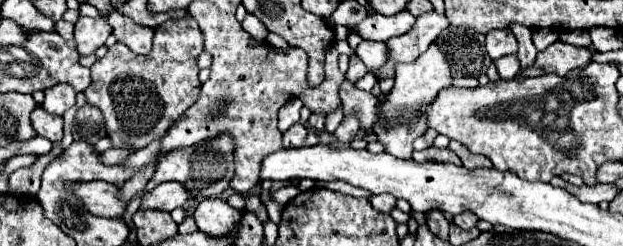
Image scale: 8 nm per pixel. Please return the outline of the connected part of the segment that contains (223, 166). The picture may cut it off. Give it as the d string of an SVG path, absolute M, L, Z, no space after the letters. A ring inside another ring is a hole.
M221 133L221 137L217 137L217 139L197 143L193 147L173 149L173 151L167 151L165 155L161 155L161 159L157 161L157 171L155 171L153 179L146 185L142 195L151 191L153 187L157 187L159 183L177 181L177 183L185 185L197 199L205 199L205 197L221 195L229 187L231 177L233 177L233 139L229 133Z

